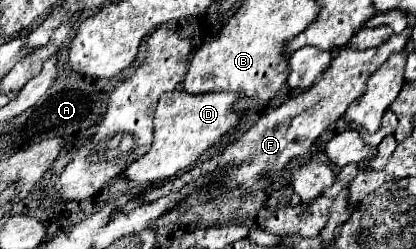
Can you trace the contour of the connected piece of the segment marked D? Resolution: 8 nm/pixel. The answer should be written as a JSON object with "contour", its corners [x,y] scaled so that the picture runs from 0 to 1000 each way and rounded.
{"contour":[[[445,361],[397,369],[373,442],[373,538],[368,578],[353,618],[325,643],[296,707],[305,723],[363,739],[382,723],[406,723],[421,699],[454,683],[469,643],[512,578],[531,570],[575,490],[575,458],[555,442],[560,410],[570,402],[570,369],[536,369],[536,378],[450,378]]]}

